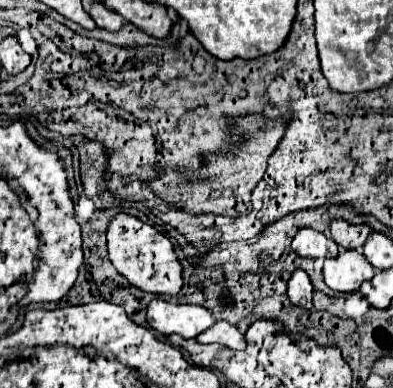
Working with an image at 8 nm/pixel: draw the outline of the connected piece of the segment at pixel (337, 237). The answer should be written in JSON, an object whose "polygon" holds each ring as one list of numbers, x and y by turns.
{"polygon":[[334,218,330,222,330,236,342,248,360,248,368,234,368,224,350,224,344,218]]}

